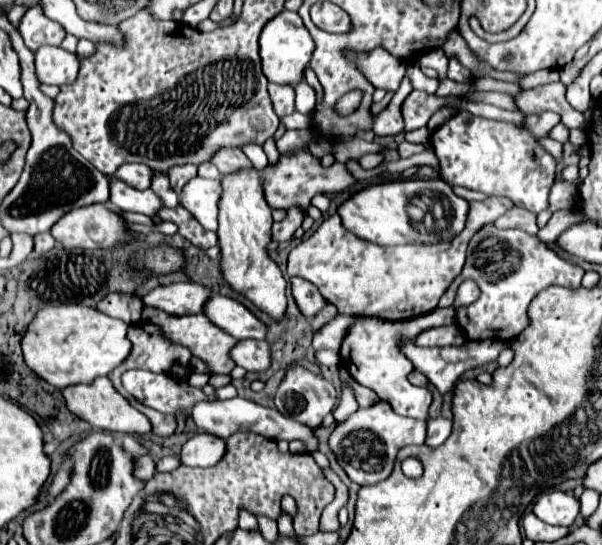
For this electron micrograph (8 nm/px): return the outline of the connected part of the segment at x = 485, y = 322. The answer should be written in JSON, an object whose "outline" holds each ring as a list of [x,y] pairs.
{"outline":[[[486,223],[468,243],[468,261],[462,269],[462,273],[452,281],[452,285],[448,287],[448,291],[442,295],[438,307],[448,307],[452,305],[454,301],[454,295],[456,295],[456,289],[462,281],[466,279],[472,279],[478,283],[480,287],[480,299],[464,309],[460,309],[456,321],[458,325],[464,329],[466,337],[468,339],[492,339],[492,337],[500,337],[502,341],[512,341],[514,337],[518,337],[526,325],[528,325],[528,315],[526,315],[526,309],[530,305],[530,301],[546,287],[550,285],[562,285],[562,287],[570,287],[570,289],[576,289],[580,287],[580,281],[582,281],[582,275],[584,275],[584,269],[568,259],[562,259],[554,249],[550,249],[546,243],[542,243],[538,237],[532,237],[524,231],[518,231],[518,229],[498,229],[494,223]]]}

